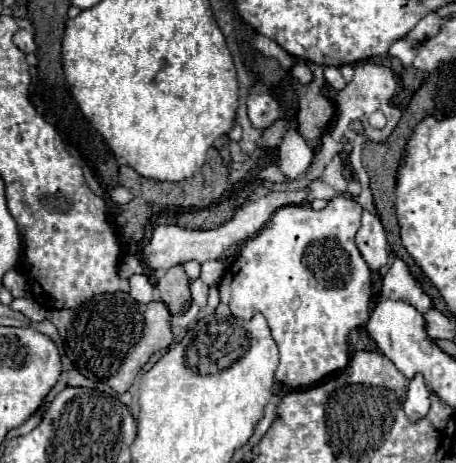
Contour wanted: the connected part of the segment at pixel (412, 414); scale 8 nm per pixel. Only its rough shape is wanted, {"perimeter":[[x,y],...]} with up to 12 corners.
{"perimeter":[[424,378],[410,380],[404,412],[422,420],[430,410]]}

